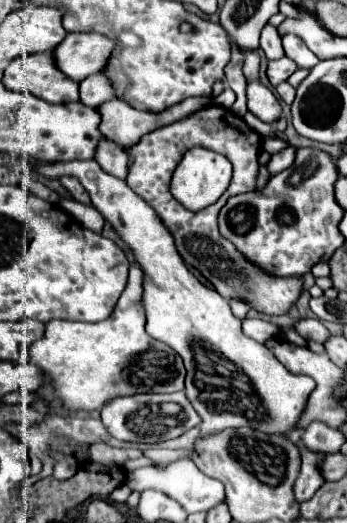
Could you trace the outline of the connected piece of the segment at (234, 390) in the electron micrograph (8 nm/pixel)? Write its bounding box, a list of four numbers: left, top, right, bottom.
[36,161,324,501]

